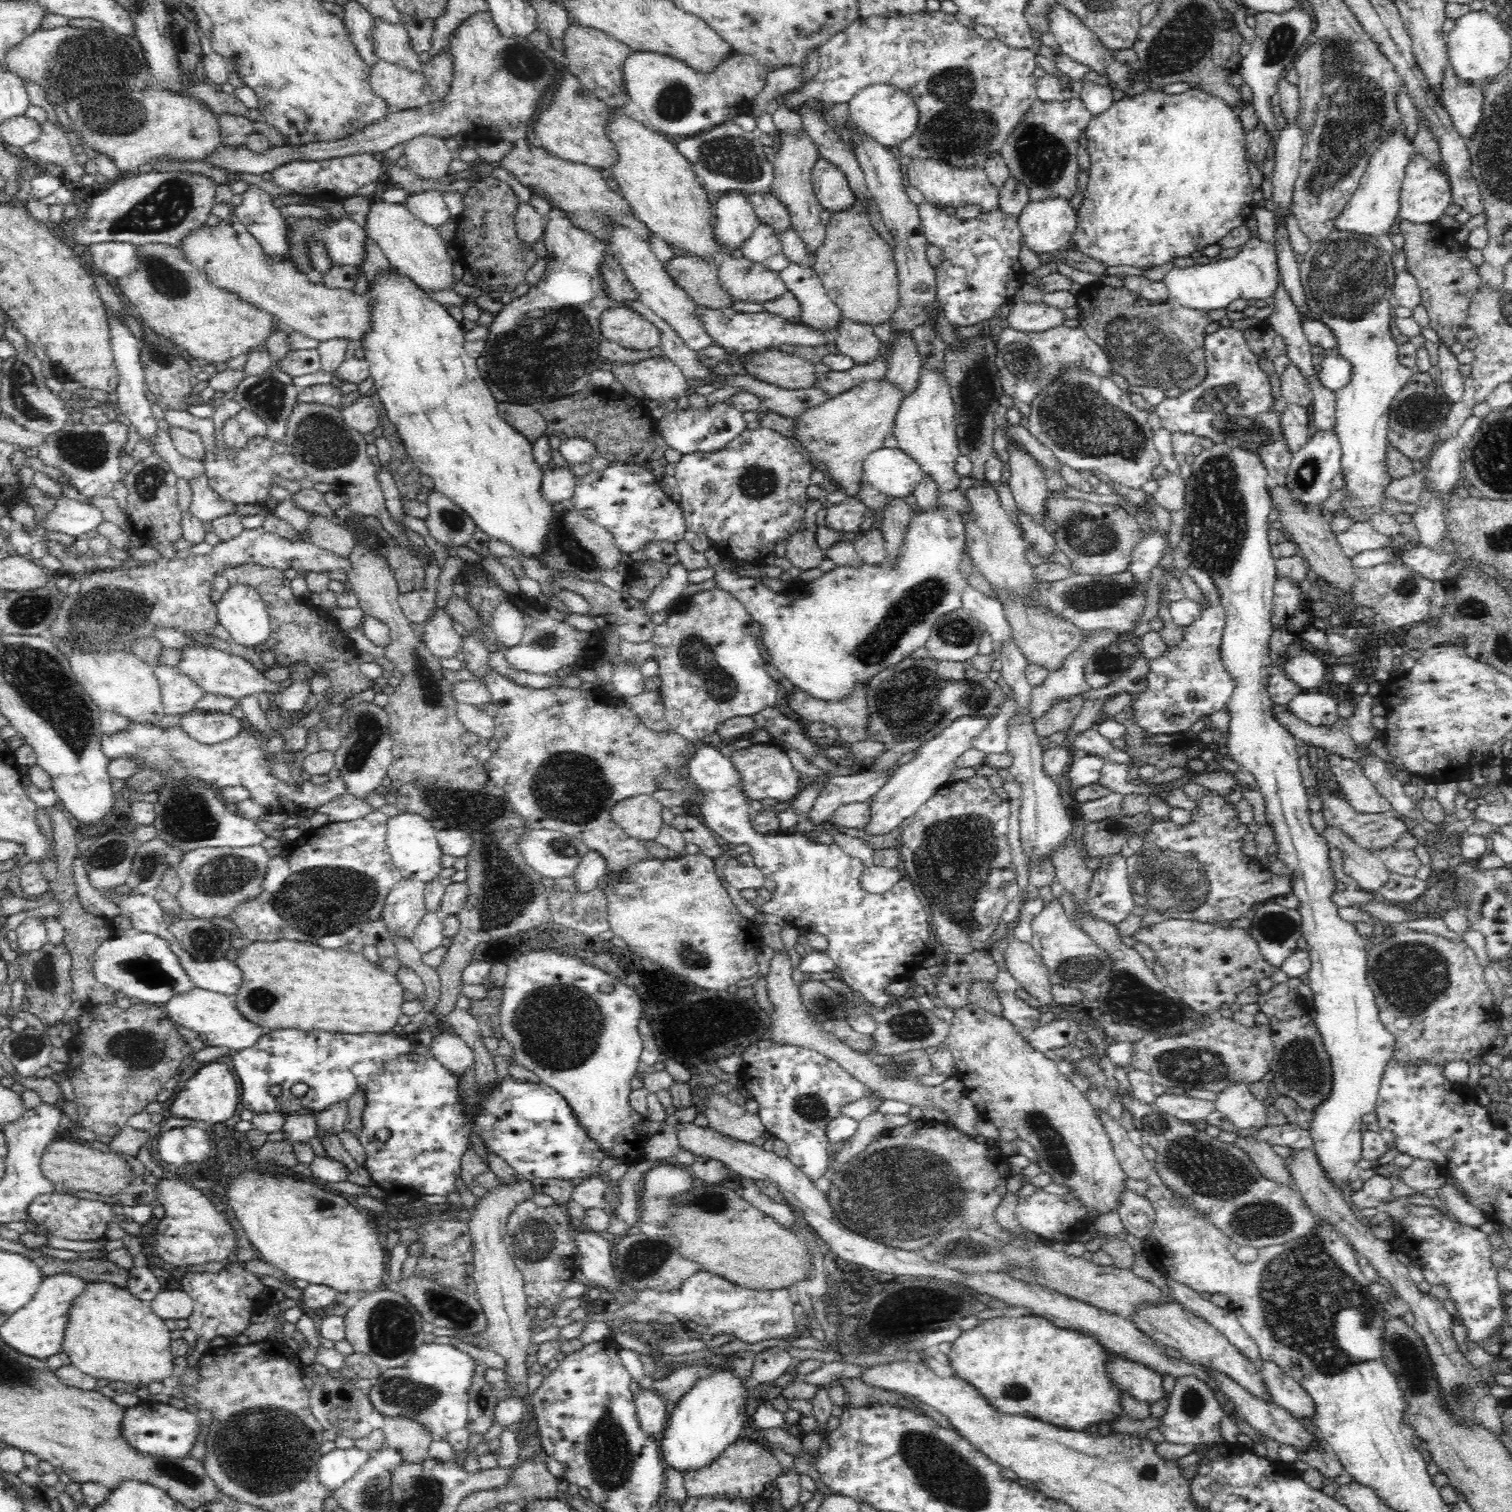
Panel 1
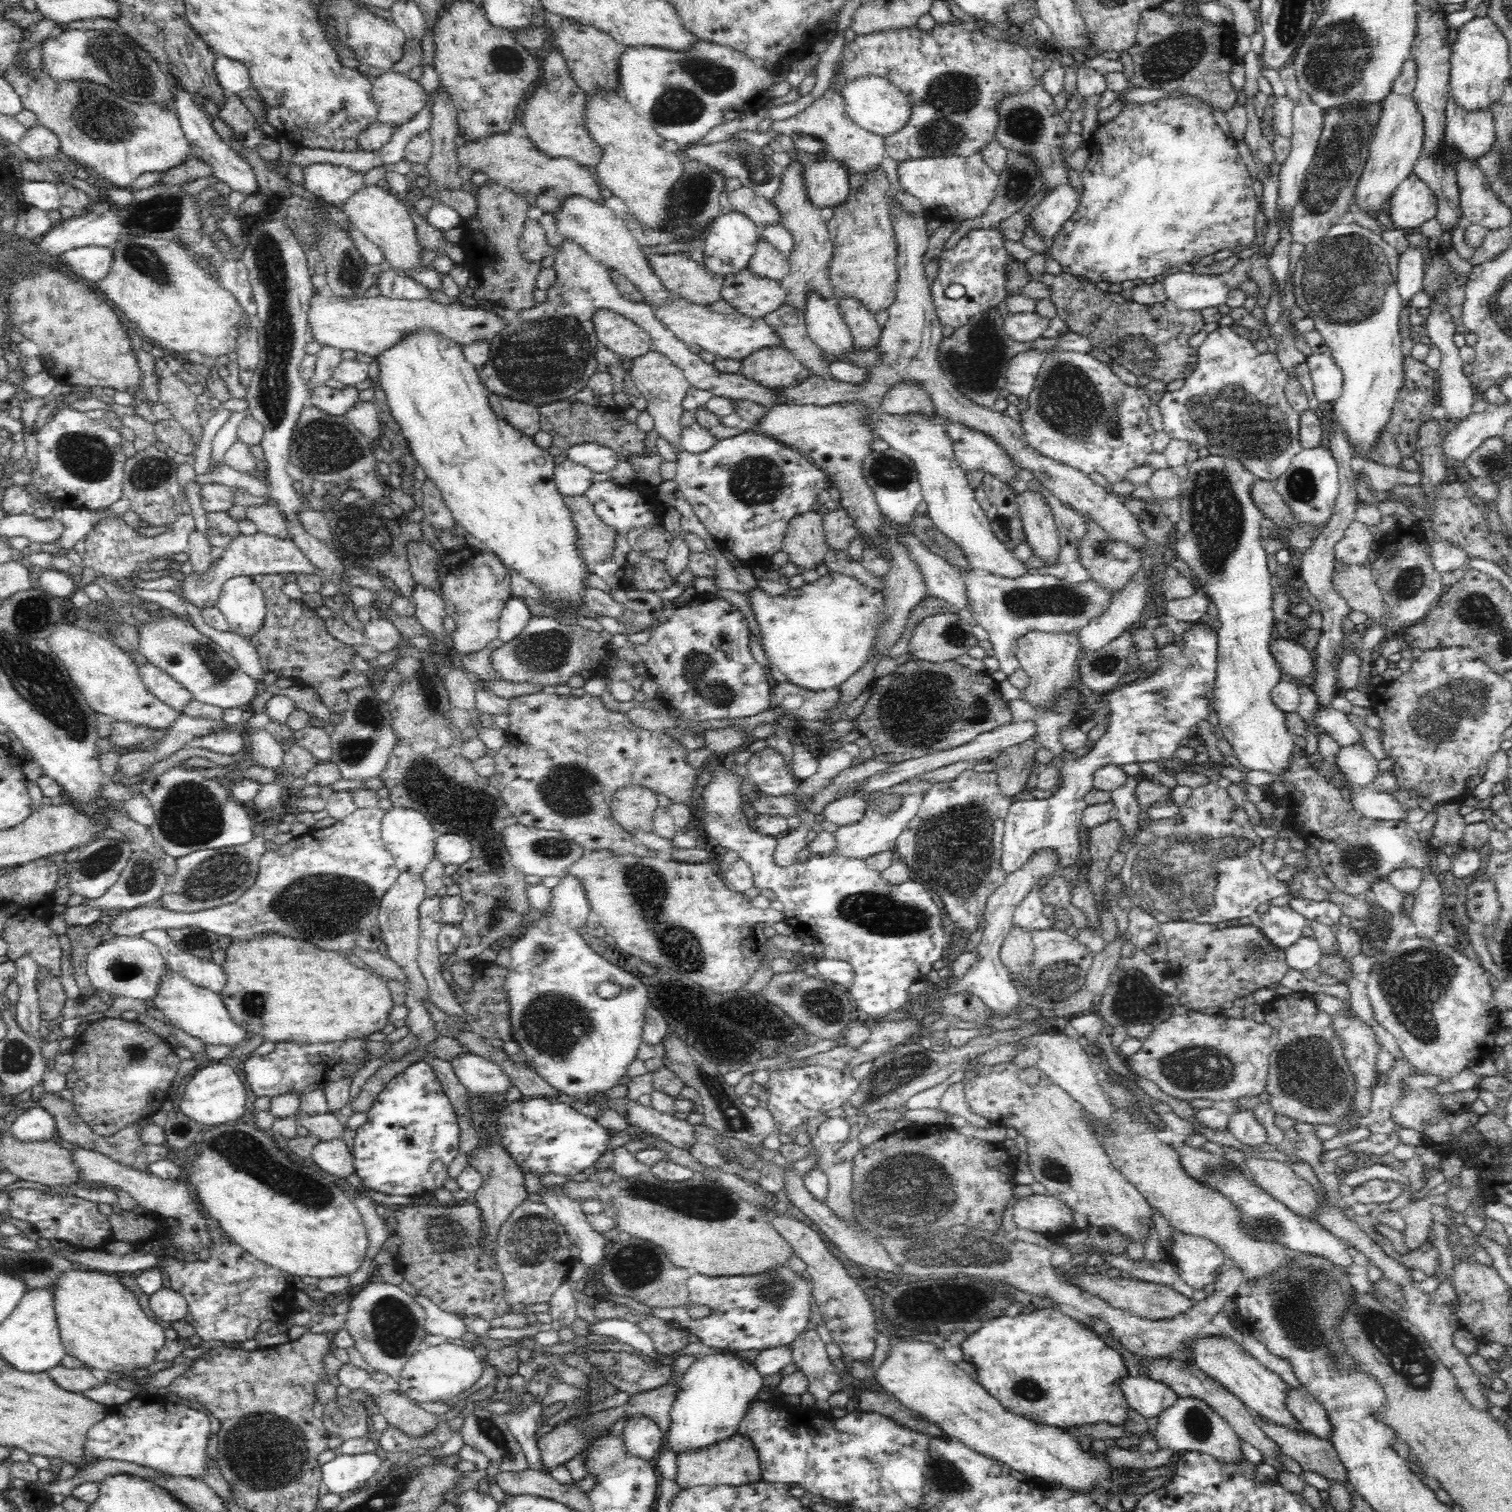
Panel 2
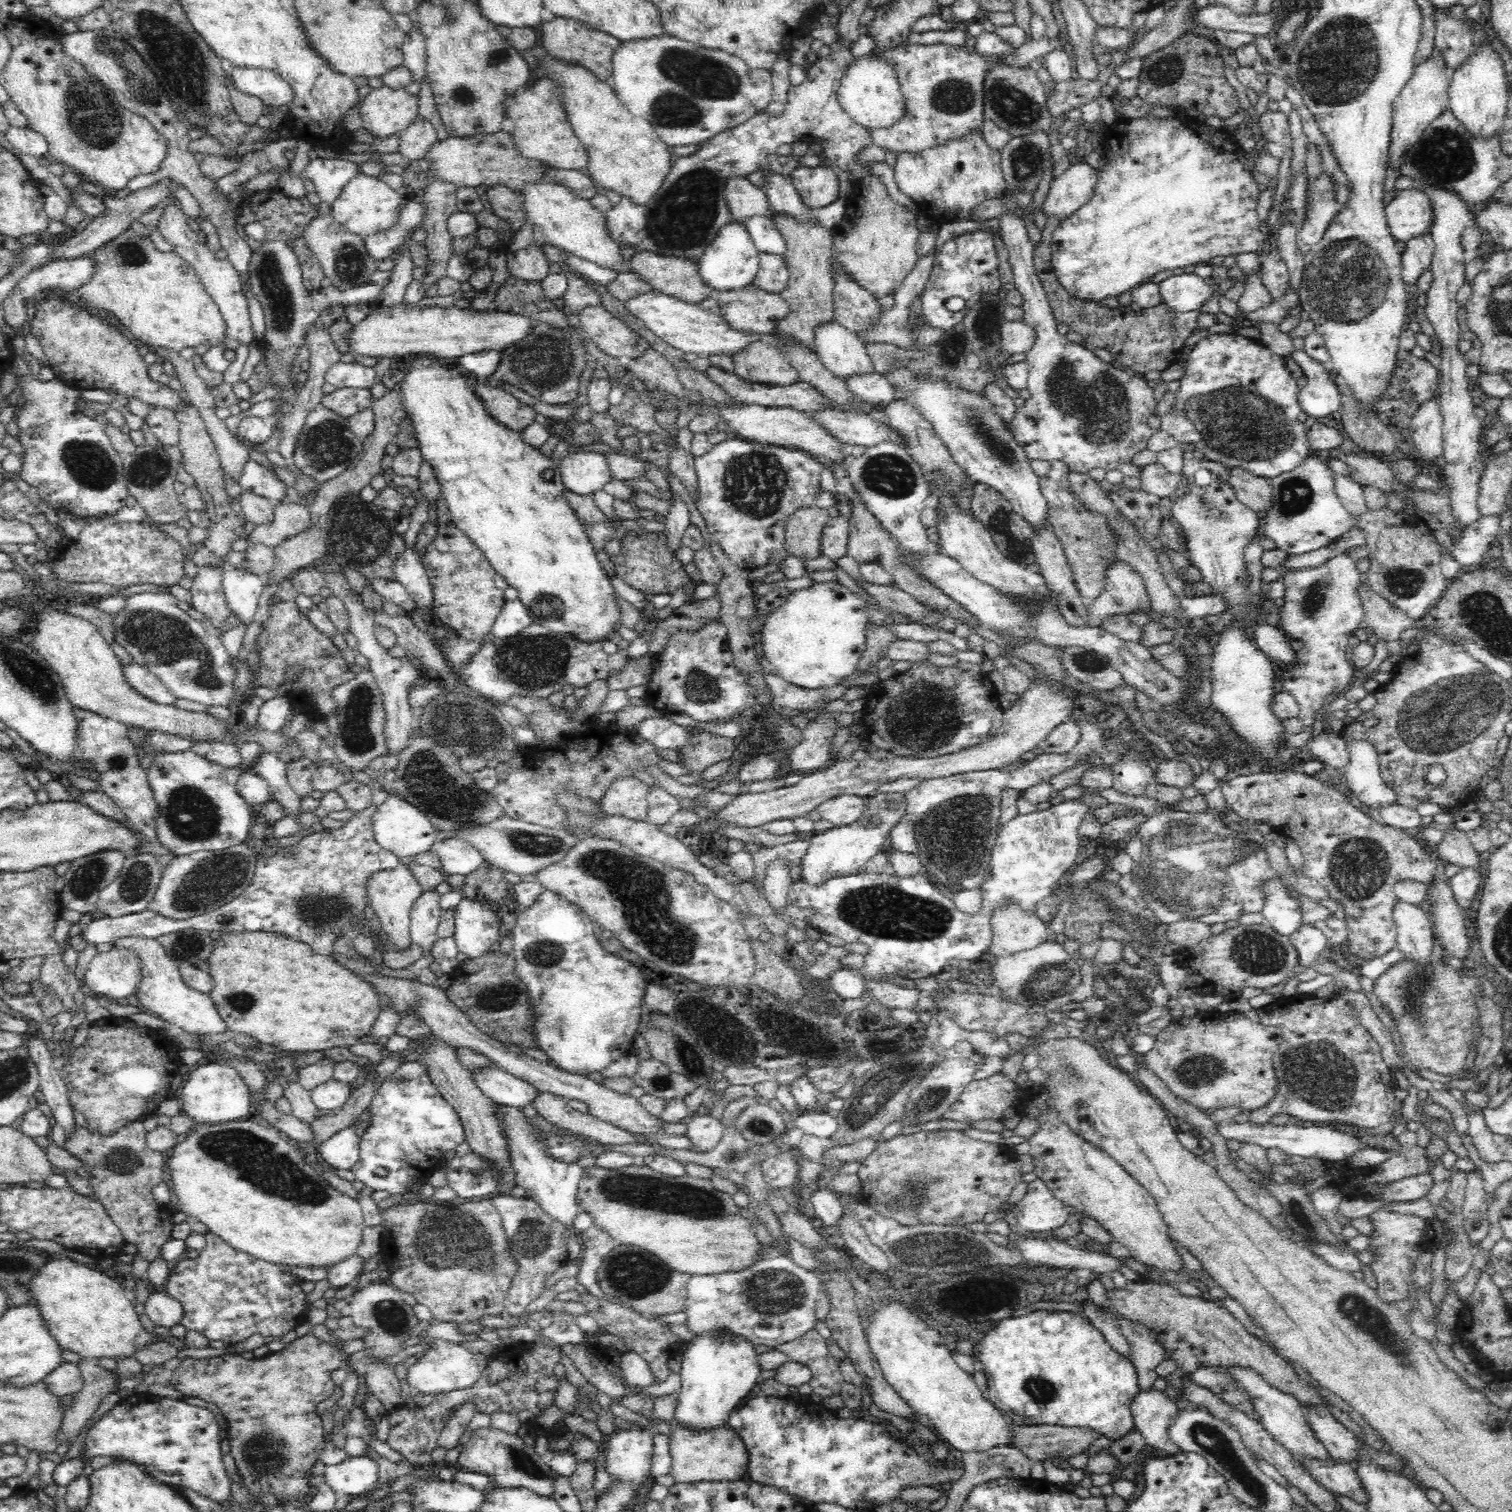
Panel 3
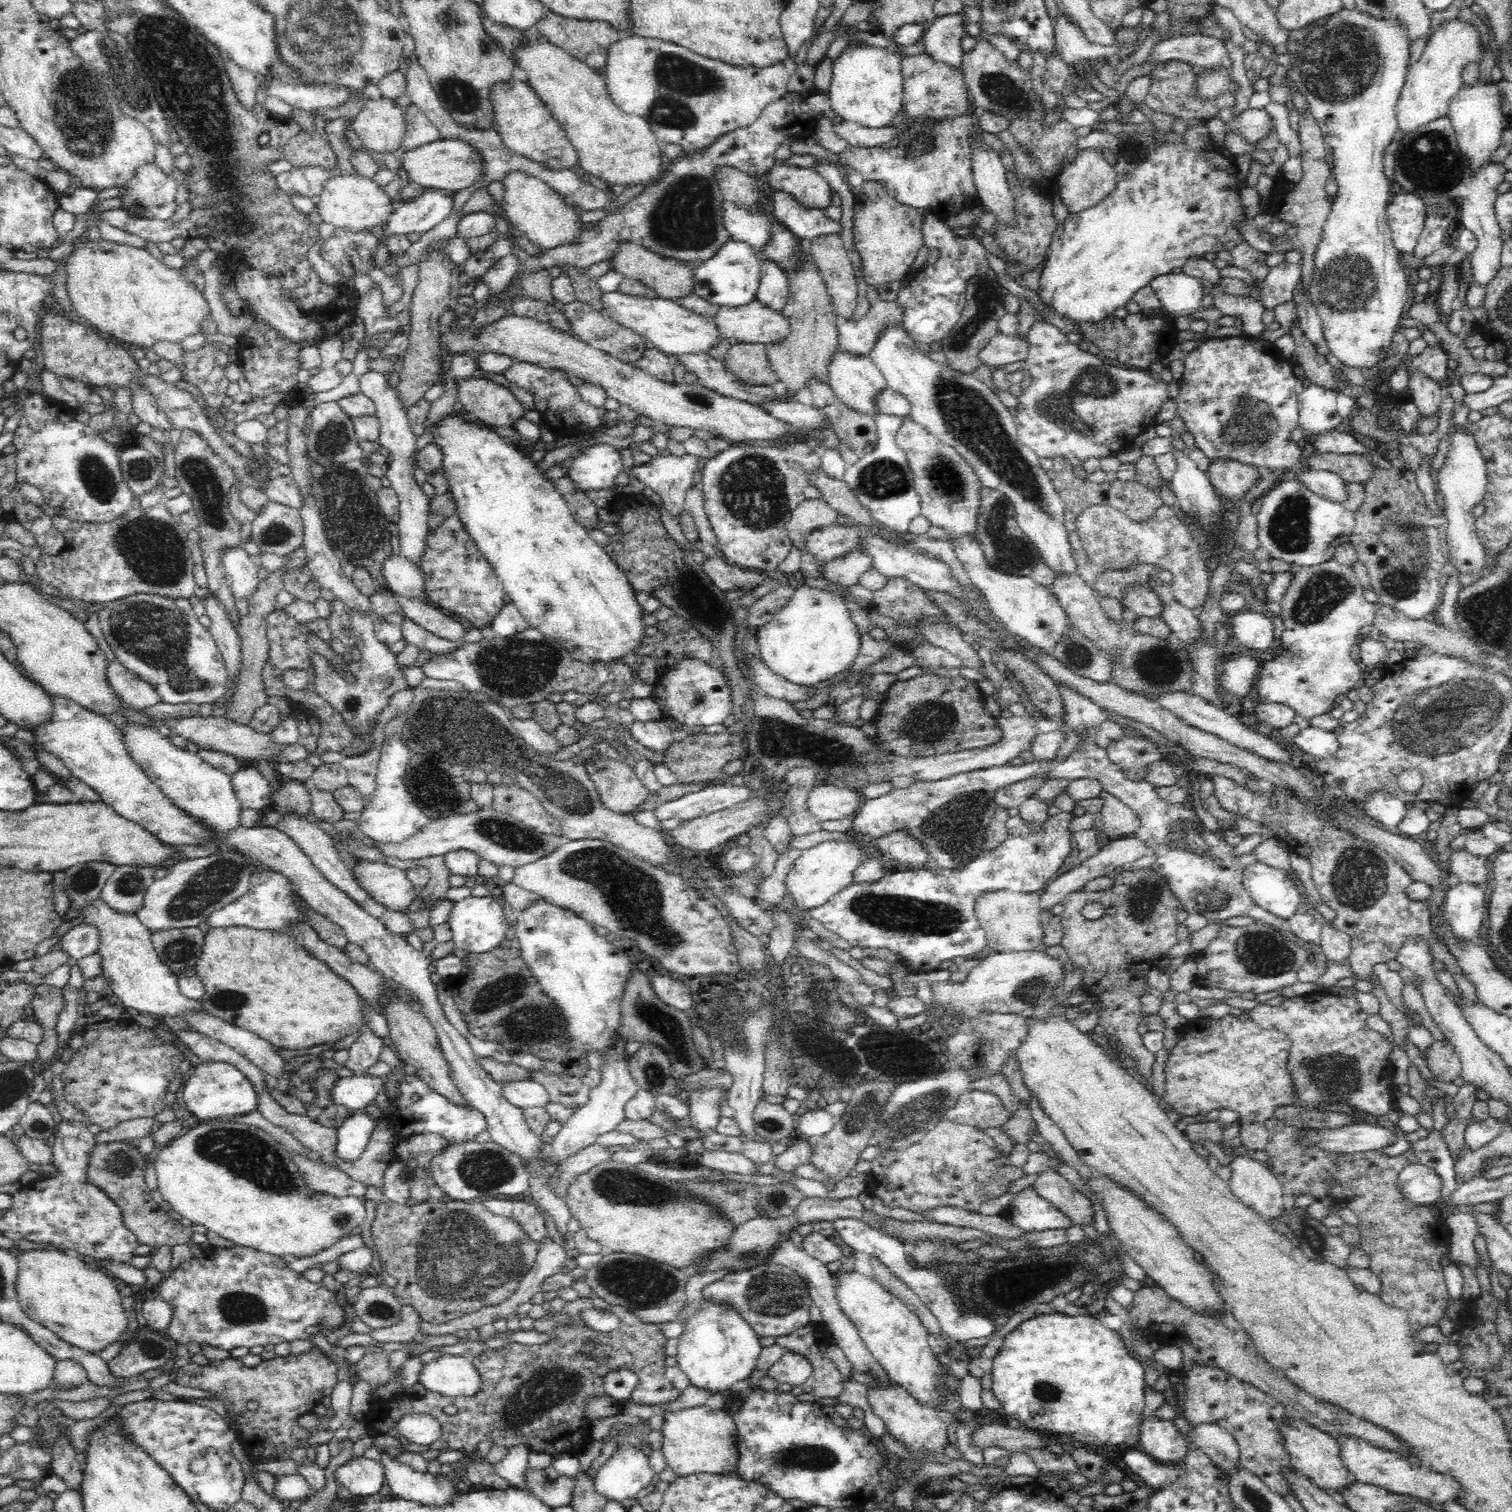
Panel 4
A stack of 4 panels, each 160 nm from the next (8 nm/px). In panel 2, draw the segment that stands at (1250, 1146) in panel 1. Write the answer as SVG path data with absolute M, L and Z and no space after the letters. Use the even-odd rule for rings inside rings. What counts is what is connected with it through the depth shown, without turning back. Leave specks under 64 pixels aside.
M1246 1157L1244 1162L1248 1174L1259 1187L1288 1206L1293 1213L1317 1221L1313 1215L1318 1204L1316 1193L1312 1185L1296 1175L1288 1163L1252 1157Z

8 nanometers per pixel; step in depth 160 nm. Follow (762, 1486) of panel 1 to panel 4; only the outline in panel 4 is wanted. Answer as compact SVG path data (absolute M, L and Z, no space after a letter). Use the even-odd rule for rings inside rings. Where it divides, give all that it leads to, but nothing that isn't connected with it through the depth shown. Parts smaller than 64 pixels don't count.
M717 1404L700 1407L687 1407L680 1411L662 1412L662 1452L667 1460L667 1466L672 1468L678 1477L692 1474L722 1474L732 1475L738 1467L738 1443L735 1440L735 1422L732 1413L722 1410Z

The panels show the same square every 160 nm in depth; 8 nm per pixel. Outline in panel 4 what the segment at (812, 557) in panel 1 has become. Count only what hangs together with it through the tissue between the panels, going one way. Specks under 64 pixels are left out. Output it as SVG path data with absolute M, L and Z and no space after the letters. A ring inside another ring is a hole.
M806 499L793 511L788 520L786 531L791 544L806 553L806 536L814 530L836 524L838 512L835 512L824 500Z

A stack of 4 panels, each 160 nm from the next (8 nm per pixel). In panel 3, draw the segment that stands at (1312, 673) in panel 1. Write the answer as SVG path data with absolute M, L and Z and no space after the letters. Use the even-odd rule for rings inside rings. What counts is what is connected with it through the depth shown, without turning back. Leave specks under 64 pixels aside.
M1257 623L1252 627L1252 639L1254 647L1274 664L1290 666L1294 663L1297 652L1289 644L1289 638L1282 633L1281 627L1269 625L1268 623Z

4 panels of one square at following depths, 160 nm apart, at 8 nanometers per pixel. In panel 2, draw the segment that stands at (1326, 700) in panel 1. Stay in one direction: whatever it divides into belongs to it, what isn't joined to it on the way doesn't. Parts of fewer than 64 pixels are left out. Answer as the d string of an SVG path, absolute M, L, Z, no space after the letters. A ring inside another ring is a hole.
M1332 705L1316 707L1313 721L1318 731L1327 732L1341 747L1364 743L1356 726L1348 719L1348 714L1336 710Z

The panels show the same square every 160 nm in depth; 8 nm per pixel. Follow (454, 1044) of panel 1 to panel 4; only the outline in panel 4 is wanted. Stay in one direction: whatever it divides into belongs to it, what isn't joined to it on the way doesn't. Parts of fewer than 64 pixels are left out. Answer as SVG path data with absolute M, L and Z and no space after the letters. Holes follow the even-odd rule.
M532 1079L503 1082L501 1091L510 1104L522 1110L545 1107L550 1102L548 1091Z

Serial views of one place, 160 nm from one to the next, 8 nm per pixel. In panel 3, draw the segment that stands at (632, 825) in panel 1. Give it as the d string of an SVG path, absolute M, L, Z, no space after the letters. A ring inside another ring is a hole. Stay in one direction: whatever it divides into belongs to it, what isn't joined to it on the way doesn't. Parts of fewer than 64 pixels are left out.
M624 775L614 779L603 792L600 809L605 814L620 815L634 820L646 821L650 787L637 777Z

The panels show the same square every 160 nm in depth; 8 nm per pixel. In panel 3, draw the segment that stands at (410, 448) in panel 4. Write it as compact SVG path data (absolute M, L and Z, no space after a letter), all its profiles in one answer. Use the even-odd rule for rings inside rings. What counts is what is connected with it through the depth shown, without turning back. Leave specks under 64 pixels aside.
M337 362L325 375L326 383L340 388L366 388L375 385L376 373L373 368L354 362Z

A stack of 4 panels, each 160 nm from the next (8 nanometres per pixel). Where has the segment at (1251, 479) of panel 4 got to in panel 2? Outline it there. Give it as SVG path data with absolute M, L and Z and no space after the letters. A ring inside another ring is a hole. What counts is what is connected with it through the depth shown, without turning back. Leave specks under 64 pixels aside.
M1257 479L1250 488L1250 497L1265 518L1272 520L1280 530L1296 526L1291 507L1276 491L1273 481Z

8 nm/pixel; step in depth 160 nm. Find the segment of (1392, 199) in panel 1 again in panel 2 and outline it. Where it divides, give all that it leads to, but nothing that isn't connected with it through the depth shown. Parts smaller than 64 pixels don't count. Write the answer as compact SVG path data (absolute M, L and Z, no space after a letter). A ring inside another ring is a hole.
M1390 93L1381 104L1381 117L1369 148L1364 171L1355 186L1354 204L1374 218L1380 208L1386 208L1395 188L1412 174L1422 152L1424 118L1412 96Z

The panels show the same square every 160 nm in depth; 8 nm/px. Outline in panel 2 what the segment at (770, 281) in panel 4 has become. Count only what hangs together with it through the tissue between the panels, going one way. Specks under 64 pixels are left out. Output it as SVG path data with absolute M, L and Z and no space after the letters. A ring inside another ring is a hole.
M760 239L749 265L752 273L772 281L781 281L789 273L789 259L766 239Z

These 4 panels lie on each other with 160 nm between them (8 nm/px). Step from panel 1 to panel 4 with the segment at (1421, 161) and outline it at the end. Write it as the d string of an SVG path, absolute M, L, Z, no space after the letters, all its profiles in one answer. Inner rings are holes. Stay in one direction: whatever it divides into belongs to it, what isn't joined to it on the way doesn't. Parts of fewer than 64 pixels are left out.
M1394 191L1392 200L1386 206L1386 222L1394 248L1400 252L1414 252L1424 228L1426 206L1420 194Z

